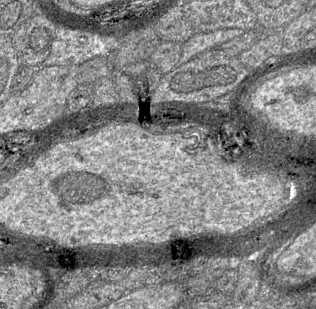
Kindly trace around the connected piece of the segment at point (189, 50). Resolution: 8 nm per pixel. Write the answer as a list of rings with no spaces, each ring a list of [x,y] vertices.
[[[224,28],[211,32],[195,32],[195,34],[182,43],[181,56],[178,64],[184,64],[195,56],[218,47],[224,42],[241,36],[245,30],[240,28]]]

